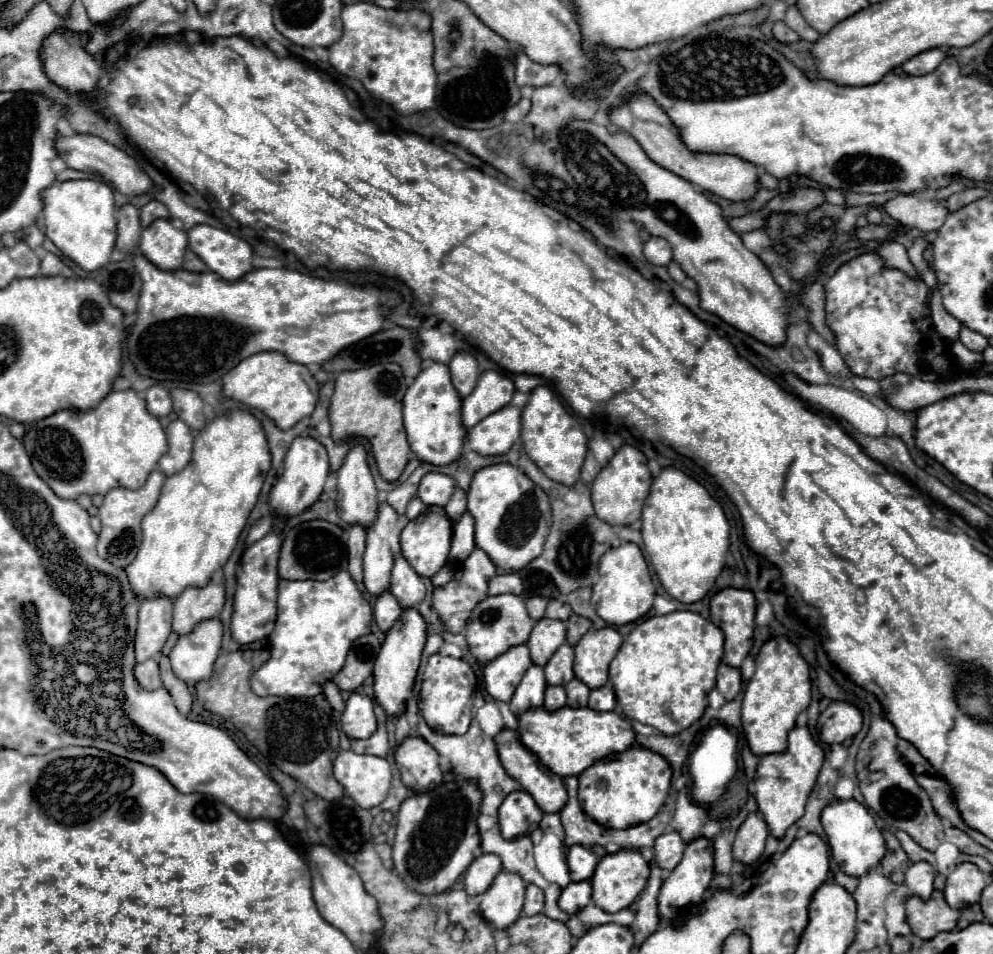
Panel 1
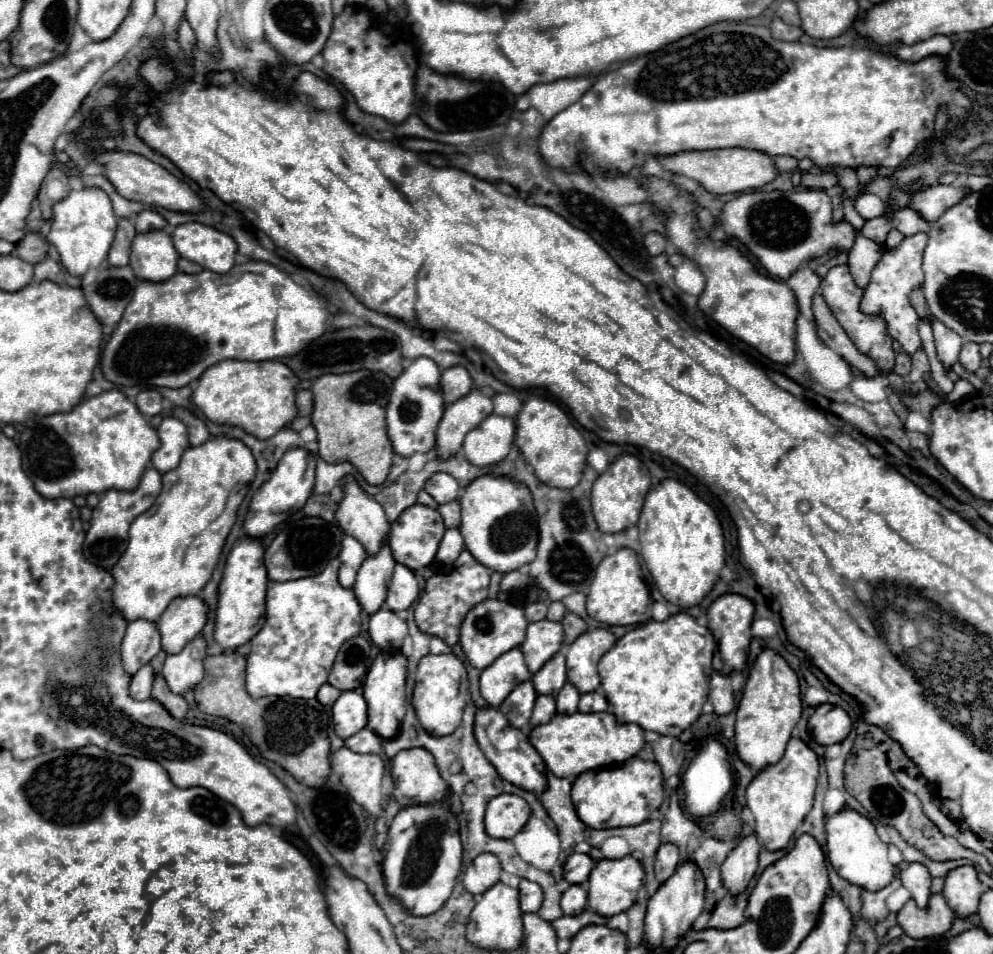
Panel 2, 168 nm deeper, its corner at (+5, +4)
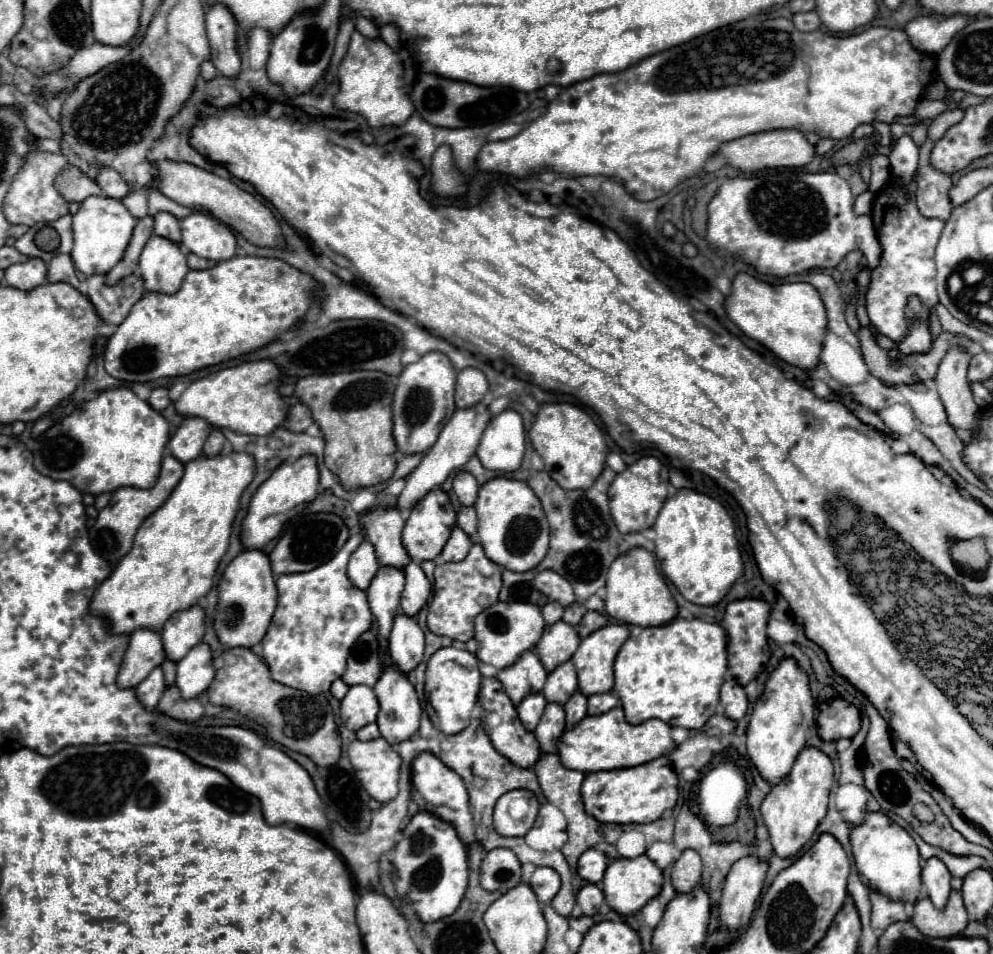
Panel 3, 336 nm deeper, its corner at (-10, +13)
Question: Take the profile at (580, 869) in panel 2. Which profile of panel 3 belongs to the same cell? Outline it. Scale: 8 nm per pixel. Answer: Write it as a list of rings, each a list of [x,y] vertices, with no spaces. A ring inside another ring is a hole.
[[[587,849],[579,857],[577,873],[579,873],[579,877],[583,877],[589,883],[601,883],[603,873],[607,869],[607,863],[609,863],[609,859],[607,859],[605,853],[601,853],[597,849]]]

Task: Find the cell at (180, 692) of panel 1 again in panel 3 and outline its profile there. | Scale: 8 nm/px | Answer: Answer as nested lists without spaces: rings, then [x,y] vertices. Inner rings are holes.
[[[173,685],[173,687],[167,687],[157,709],[173,719],[181,719],[181,721],[197,721],[203,717],[203,705],[199,703],[197,697],[193,699],[183,699],[179,689]]]

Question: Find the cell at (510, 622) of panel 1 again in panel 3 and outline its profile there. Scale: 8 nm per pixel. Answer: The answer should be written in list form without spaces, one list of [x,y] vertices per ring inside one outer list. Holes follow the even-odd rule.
[[[499,601],[491,605],[489,609],[481,611],[475,619],[475,641],[479,643],[477,657],[483,663],[493,665],[495,669],[509,667],[519,659],[519,655],[527,649],[533,649],[543,633],[545,621],[541,617],[541,609],[533,603],[523,603],[523,601]]]

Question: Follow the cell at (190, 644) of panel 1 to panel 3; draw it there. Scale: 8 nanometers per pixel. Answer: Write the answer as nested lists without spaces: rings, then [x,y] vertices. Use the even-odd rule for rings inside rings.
[[[207,643],[195,645],[181,661],[177,661],[177,681],[175,685],[181,689],[185,699],[197,697],[205,691],[215,677],[211,647]]]

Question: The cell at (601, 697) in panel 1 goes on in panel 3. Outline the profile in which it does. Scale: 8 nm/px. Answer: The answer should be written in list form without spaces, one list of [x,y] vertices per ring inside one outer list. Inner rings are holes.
[[[607,691],[607,693],[597,693],[597,695],[591,695],[589,697],[589,715],[601,715],[601,713],[607,713],[611,711],[615,705],[619,703],[617,695],[613,691]]]

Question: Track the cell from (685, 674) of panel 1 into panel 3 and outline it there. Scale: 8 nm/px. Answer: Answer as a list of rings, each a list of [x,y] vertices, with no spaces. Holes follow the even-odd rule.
[[[681,619],[661,627],[645,627],[637,637],[629,637],[615,657],[615,687],[613,691],[621,699],[625,719],[631,725],[639,725],[647,719],[661,719],[675,727],[699,729],[715,713],[719,705],[719,689],[727,671],[727,635],[719,623],[709,623],[705,619]]]

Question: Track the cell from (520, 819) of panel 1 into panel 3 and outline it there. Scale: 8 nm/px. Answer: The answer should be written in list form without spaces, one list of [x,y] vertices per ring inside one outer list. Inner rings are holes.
[[[513,789],[505,793],[493,813],[493,825],[499,835],[523,837],[535,823],[539,801],[529,789]]]

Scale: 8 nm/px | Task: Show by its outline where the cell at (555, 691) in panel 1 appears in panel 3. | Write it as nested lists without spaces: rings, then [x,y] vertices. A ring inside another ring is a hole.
[[[549,703],[535,729],[535,737],[545,753],[555,751],[555,739],[565,731],[565,711],[559,703]]]

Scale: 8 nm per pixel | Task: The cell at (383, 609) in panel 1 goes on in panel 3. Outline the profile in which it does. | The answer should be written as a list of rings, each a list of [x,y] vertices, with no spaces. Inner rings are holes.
[[[399,613],[393,619],[393,629],[389,635],[389,653],[395,665],[403,673],[413,671],[423,659],[423,647],[425,635],[417,625],[417,621],[405,613]]]

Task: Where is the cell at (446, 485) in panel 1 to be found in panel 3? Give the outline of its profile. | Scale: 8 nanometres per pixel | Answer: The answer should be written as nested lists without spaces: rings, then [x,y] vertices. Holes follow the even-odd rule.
[[[459,471],[453,479],[453,493],[459,497],[461,505],[473,505],[477,499],[477,491],[479,485],[475,481],[475,477],[467,471]]]

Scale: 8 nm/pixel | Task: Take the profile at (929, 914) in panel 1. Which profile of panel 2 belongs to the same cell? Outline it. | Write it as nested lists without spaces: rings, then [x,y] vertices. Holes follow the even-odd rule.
[[[932,894],[926,908],[916,908],[914,900],[908,900],[898,912],[898,924],[906,936],[912,938],[936,938],[944,936],[952,922],[954,912],[946,904],[942,894]]]

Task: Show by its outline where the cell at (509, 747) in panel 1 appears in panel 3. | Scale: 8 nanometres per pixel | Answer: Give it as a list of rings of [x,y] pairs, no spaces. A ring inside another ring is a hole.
[[[483,679],[481,685],[481,705],[483,705],[483,717],[481,717],[481,725],[487,731],[493,747],[507,757],[511,763],[515,763],[521,769],[531,769],[539,759],[541,759],[541,747],[539,741],[535,739],[535,735],[531,731],[527,731],[521,723],[521,719],[517,717],[517,709],[511,703],[511,699],[507,697],[507,693],[503,691],[501,683],[497,679]]]

